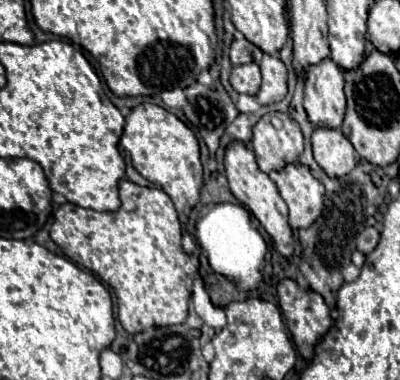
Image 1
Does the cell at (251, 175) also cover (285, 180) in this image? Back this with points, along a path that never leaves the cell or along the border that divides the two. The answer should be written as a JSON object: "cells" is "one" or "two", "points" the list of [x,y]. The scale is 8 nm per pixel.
{"cells":"two","points":[[269,174],[270,179],[274,181],[282,199],[284,199],[285,204],[288,206],[289,224],[294,233],[296,233]]}

